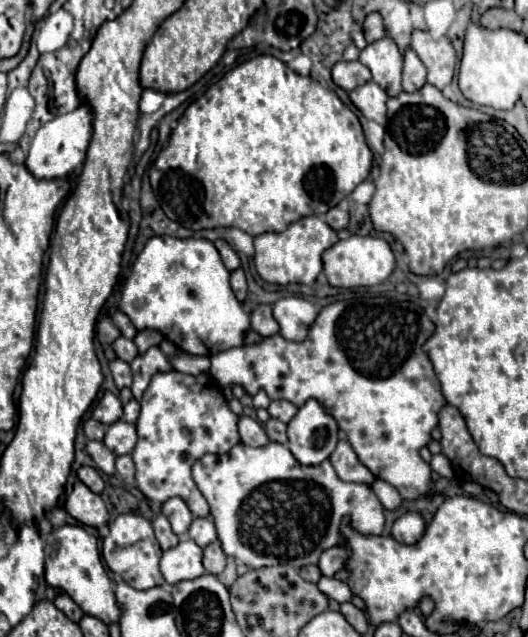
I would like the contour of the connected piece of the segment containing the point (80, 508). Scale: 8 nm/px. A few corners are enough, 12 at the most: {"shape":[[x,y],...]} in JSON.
{"shape":[[76,482],[66,512],[84,526],[108,522],[100,494]]}

